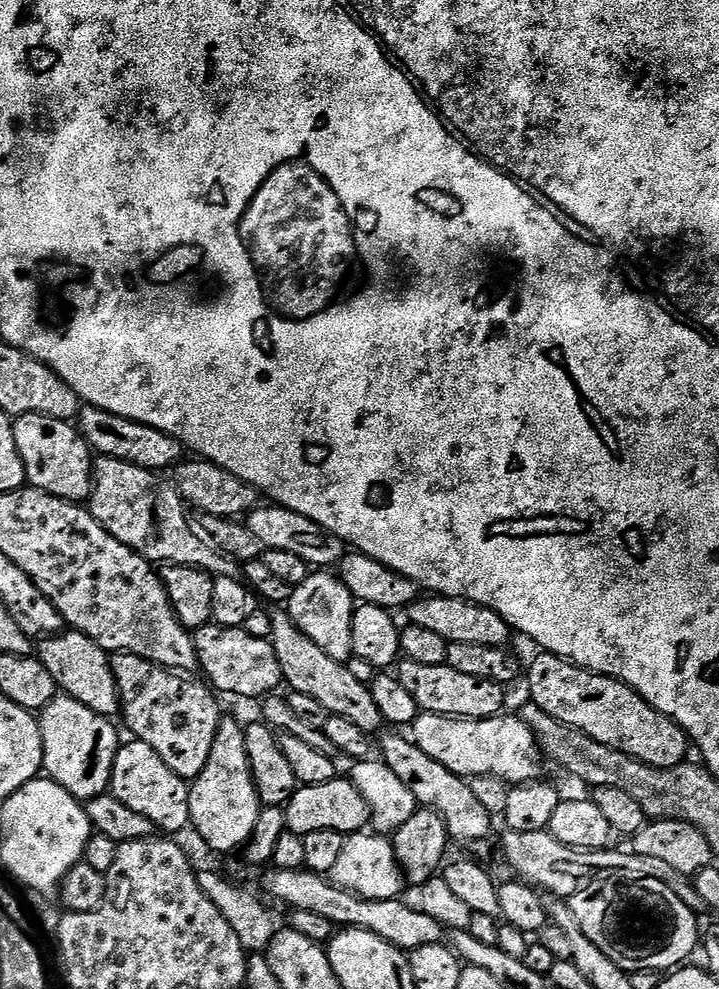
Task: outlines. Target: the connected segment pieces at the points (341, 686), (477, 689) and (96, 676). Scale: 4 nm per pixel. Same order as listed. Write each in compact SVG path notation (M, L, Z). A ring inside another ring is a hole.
M287 618L275 621L276 632L271 638L274 650L278 654L278 662L282 666L284 684L292 692L310 694L320 705L326 706L329 716L350 718L354 726L363 732L376 734L380 727L385 727L386 721L372 697L369 685L358 682L354 674L350 674L347 663L330 658L322 646L314 646L306 634L298 628L294 621Z
M404 658L399 661L399 668L398 679L414 697L414 702L418 702L421 712L454 716L457 720L488 720L491 716L499 716L505 711L505 685L496 684L492 680L470 678L448 664L422 666L422 662Z
M65 630L59 636L41 639L38 644L38 659L50 670L57 689L63 695L82 702L82 706L90 706L94 714L116 718L121 715L122 703L118 682L112 669L109 653L105 652L98 642L86 638L86 634L75 630Z

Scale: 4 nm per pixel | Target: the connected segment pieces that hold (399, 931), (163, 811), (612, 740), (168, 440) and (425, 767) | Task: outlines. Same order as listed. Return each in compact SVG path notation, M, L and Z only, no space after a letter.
M268 870L264 876L264 888L276 900L289 904L289 909L306 910L309 917L321 916L332 924L340 924L341 929L361 928L367 932L378 934L386 942L396 948L411 950L427 944L439 944L445 939L446 929L441 926L430 914L420 911L419 907L403 904L403 899L394 900L363 900L345 888L337 888L331 879L325 878L321 873L301 870Z
M135 738L121 743L114 758L110 794L122 802L122 806L130 806L137 814L143 814L154 822L161 833L176 834L190 824L190 784L183 780L162 758L158 758L158 750L154 746L146 746L146 742Z
M540 654L529 668L527 665L526 680L527 676L531 703L594 738L594 742L602 742L602 746L610 746L652 768L673 768L689 759L690 741L682 729L621 680L589 672L551 654Z
M85 407L78 417L78 427L93 453L130 462L139 468L147 468L153 474L161 474L167 468L175 469L186 456L184 445L170 434L137 420L110 414L101 408Z
M407 735L388 736L384 741L379 741L378 748L382 753L382 759L406 786L410 786L410 794L414 794L417 805L422 808L432 808L438 813L448 826L448 832L453 841L465 840L468 844L476 844L484 840L492 832L494 818L478 802L471 783L463 776L456 776L442 762L434 762L430 754L422 754L422 750Z

